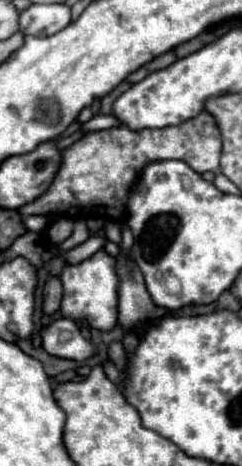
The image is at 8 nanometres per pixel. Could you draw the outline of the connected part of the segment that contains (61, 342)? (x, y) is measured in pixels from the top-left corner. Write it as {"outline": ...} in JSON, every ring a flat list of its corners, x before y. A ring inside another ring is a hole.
{"outline":[[68,318,54,320,44,332,42,332,42,346,48,354,58,358,70,358,70,360,86,360,94,356,92,342,84,340,76,322]]}

